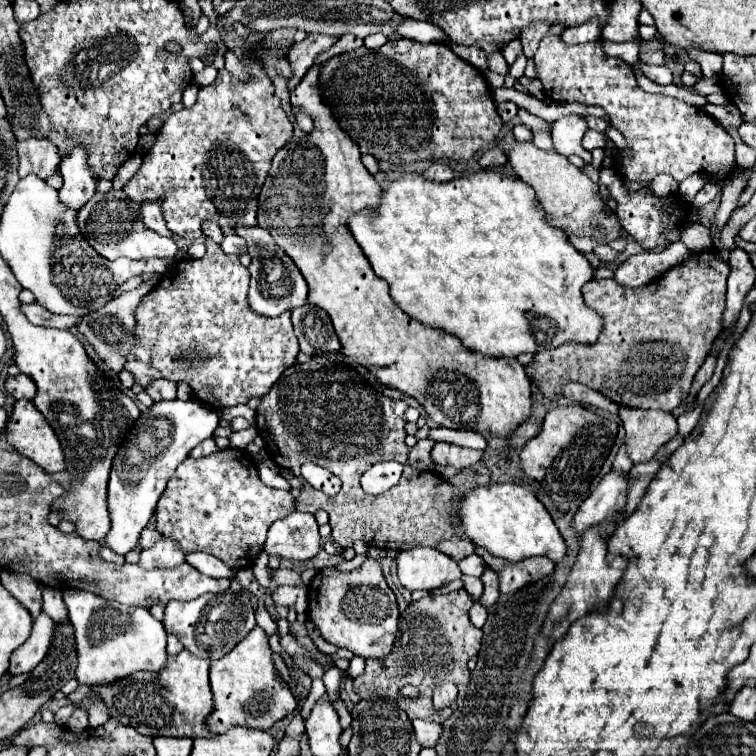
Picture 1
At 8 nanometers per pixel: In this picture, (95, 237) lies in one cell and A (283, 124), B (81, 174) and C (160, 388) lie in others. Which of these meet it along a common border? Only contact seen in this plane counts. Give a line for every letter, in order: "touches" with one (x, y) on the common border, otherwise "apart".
A: touches (129, 198)
B: touches (86, 201)
C: apart

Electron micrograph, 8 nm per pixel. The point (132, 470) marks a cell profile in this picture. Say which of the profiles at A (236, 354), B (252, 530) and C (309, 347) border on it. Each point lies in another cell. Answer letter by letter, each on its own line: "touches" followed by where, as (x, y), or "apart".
A: touches (206, 404)
B: touches (167, 483)
C: apart

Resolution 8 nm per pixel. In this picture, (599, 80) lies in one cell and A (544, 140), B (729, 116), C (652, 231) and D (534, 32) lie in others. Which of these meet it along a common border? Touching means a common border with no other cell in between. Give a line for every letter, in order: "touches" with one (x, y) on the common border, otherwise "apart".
A: apart
B: touches (713, 118)
C: touches (618, 174)
D: touches (539, 44)

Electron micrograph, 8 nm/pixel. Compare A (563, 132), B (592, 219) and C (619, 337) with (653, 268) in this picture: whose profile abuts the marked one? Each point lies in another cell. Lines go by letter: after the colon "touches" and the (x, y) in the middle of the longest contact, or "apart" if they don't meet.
A: apart
B: apart
C: touches (652, 279)

